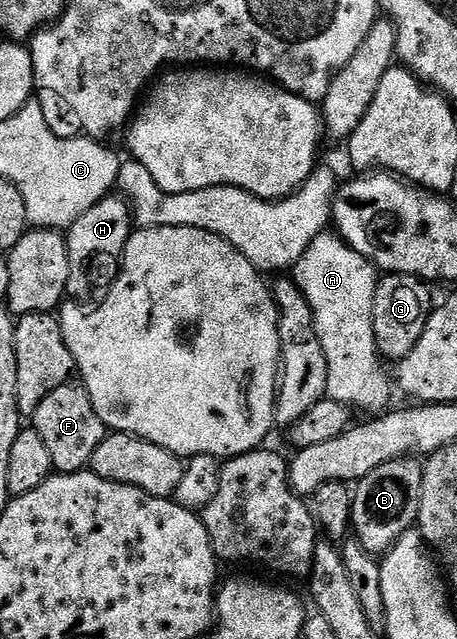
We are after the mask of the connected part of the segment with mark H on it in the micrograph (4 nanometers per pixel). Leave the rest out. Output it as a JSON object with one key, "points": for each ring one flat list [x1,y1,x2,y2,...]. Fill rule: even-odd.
{"points":[[110,193,109,197,99,200,95,208,87,208,75,224,71,224,65,234,67,256,69,257,69,275,67,276,66,295,71,299,85,298,89,294,89,269,100,258,120,259,125,252,127,240,132,236,135,227,133,212,128,202,120,193]]}

